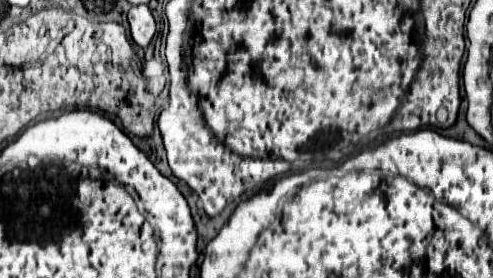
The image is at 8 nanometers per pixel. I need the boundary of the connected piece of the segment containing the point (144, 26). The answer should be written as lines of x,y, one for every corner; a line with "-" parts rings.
132,6
128,12
128,22
130,22
132,40
138,46
146,48
156,34
156,22
154,22
150,8
148,6

